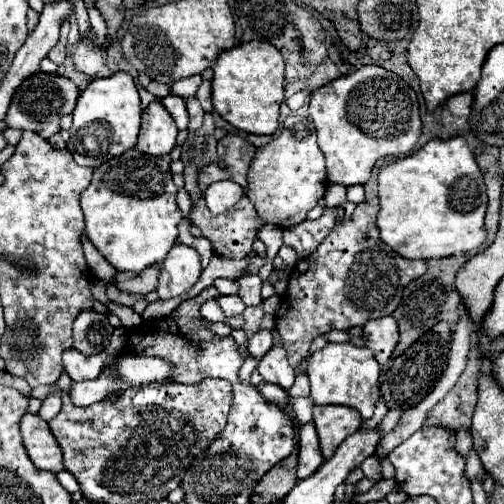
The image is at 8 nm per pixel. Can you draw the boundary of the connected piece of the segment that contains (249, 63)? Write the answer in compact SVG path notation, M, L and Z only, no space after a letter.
M244 42L226 50L214 64L212 78L214 110L234 128L250 134L274 134L280 104L284 102L284 60L268 42Z

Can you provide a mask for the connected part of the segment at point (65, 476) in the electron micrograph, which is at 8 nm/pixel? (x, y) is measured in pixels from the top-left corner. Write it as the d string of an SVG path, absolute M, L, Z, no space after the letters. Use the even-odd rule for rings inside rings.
M62 470L62 472L58 474L58 480L60 480L60 484L62 484L70 494L74 494L74 492L78 492L78 490L80 490L80 486L78 486L76 478L74 478L70 472L66 472L66 470Z

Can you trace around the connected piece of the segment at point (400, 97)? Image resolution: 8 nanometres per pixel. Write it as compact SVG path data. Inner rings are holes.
M362 66L350 76L340 76L326 86L320 86L310 94L308 102L310 120L318 132L318 146L326 158L328 180L342 186L366 184L370 180L374 164L384 156L408 156L420 138L420 114L414 90L398 78L394 72L382 66Z

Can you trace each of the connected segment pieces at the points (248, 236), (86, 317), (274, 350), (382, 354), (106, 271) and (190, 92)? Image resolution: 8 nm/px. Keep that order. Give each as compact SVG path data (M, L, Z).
M244 194L242 200L238 204L234 204L228 212L220 214L220 216L212 216L206 202L198 200L192 204L190 210L190 222L194 226L198 226L202 230L202 236L210 240L214 254L218 256L226 256L226 258L246 258L248 252L252 252L252 244L258 238L258 230L264 226L262 218L258 218L250 198Z
M84 310L74 320L74 348L82 354L98 354L108 348L114 328L108 324L108 314Z
M276 344L268 350L268 354L262 356L260 364L258 364L258 370L262 374L262 378L266 382L272 382L272 384L278 384L282 386L284 390L288 390L296 378L296 370L288 364L286 360L286 352L282 348L282 344Z
M384 316L378 320L370 320L364 324L364 340L366 346L374 352L376 360L387 366L396 344L398 344L398 324L392 316Z
M84 240L82 244L84 244L84 256L86 256L86 260L88 260L88 266L90 266L92 274L94 274L98 280L102 280L104 284L114 282L116 270L106 262L106 258L102 258L102 254L98 254L98 250L94 250L94 246L92 246L88 240Z
M190 76L190 78L182 78L180 82L174 82L172 84L172 92L176 96L182 96L182 98L190 98L196 94L196 90L200 88L202 84L202 76Z

